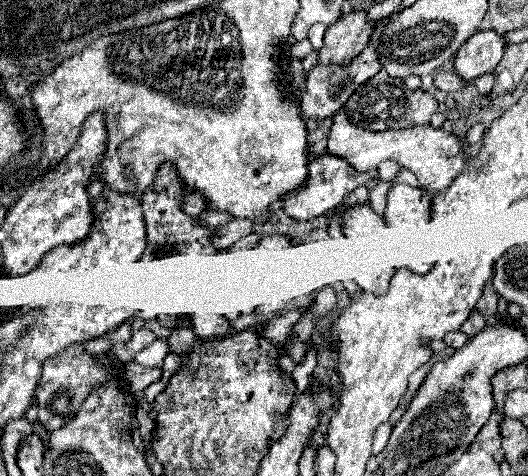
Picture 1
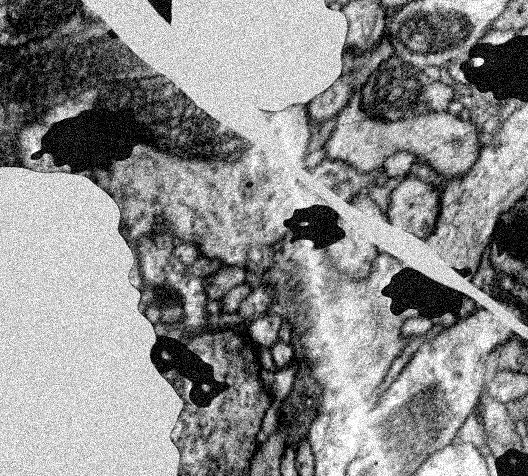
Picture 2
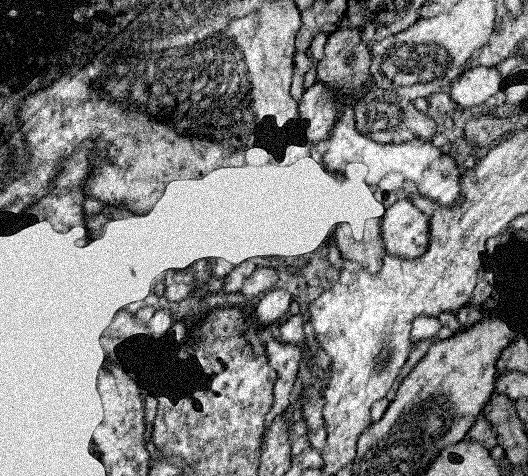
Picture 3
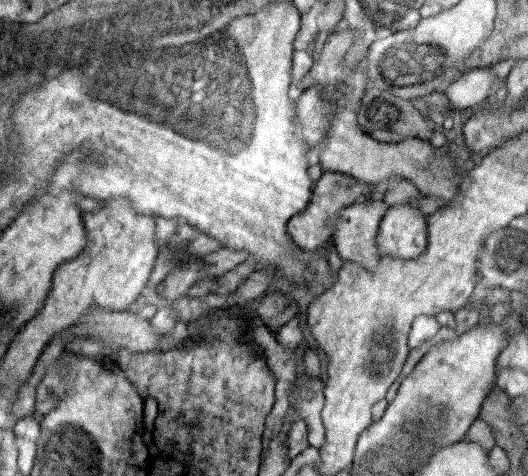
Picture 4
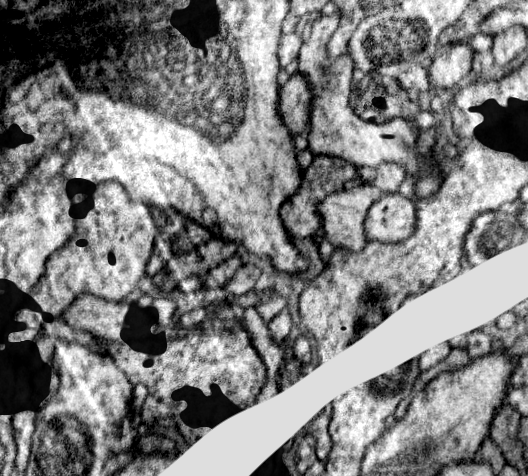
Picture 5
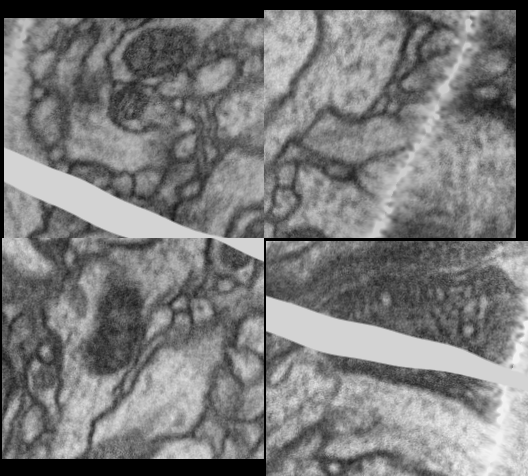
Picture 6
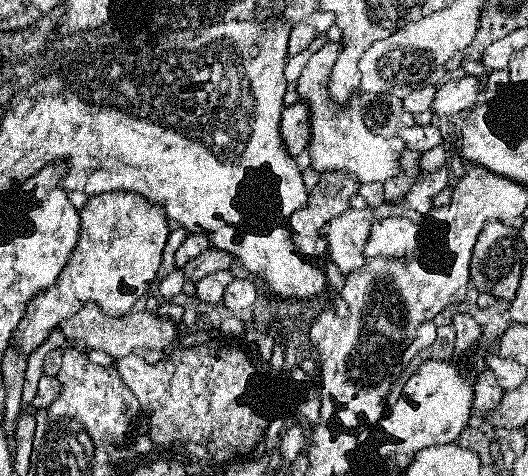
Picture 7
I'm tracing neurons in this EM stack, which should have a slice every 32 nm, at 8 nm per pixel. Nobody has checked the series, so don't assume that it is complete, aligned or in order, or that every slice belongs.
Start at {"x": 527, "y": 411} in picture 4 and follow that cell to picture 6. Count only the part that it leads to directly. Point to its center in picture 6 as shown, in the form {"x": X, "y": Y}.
{"x": 253, "y": 401}

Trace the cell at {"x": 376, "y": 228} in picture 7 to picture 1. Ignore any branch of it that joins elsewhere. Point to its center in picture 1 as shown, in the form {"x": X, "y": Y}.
{"x": 408, "y": 211}

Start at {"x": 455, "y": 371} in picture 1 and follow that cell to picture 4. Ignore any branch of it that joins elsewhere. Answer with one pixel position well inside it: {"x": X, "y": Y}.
{"x": 436, "y": 404}

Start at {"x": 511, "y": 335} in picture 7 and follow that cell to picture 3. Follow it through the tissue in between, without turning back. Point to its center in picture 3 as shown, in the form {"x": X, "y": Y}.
{"x": 519, "y": 357}

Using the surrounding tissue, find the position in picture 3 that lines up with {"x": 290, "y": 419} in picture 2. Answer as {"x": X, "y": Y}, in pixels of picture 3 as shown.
{"x": 302, "y": 391}

